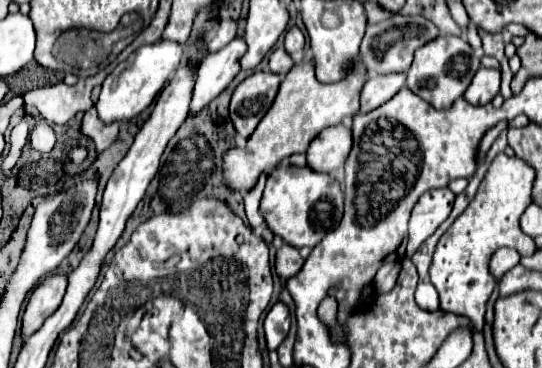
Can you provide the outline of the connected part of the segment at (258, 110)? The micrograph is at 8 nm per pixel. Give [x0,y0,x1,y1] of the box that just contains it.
[230,71,282,137]

